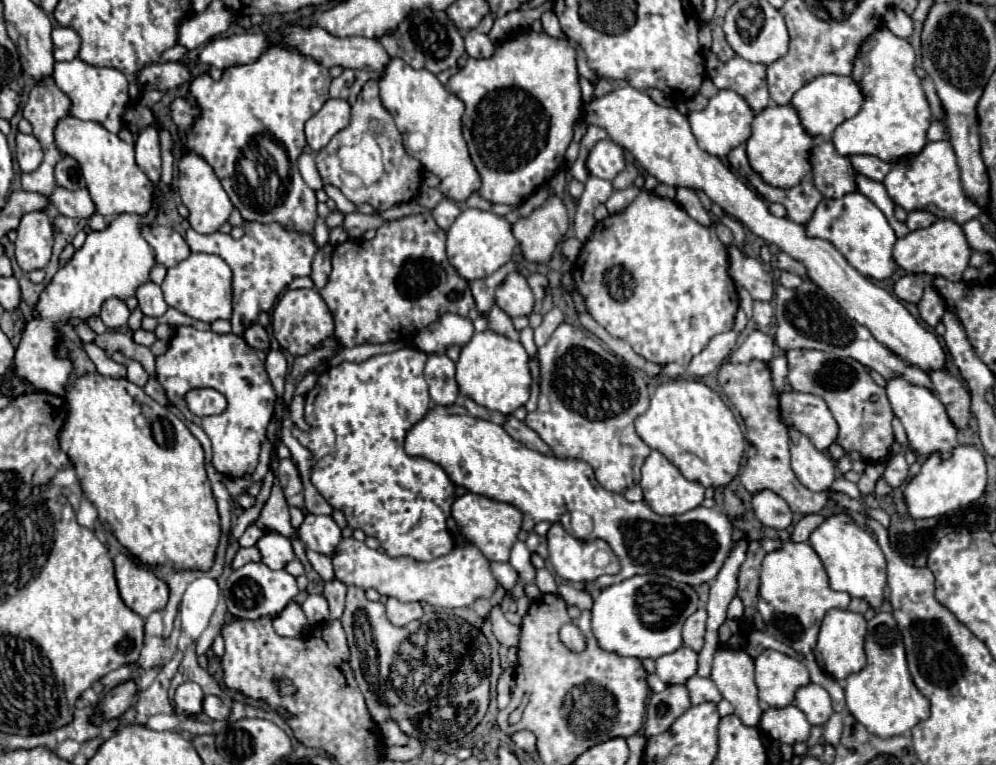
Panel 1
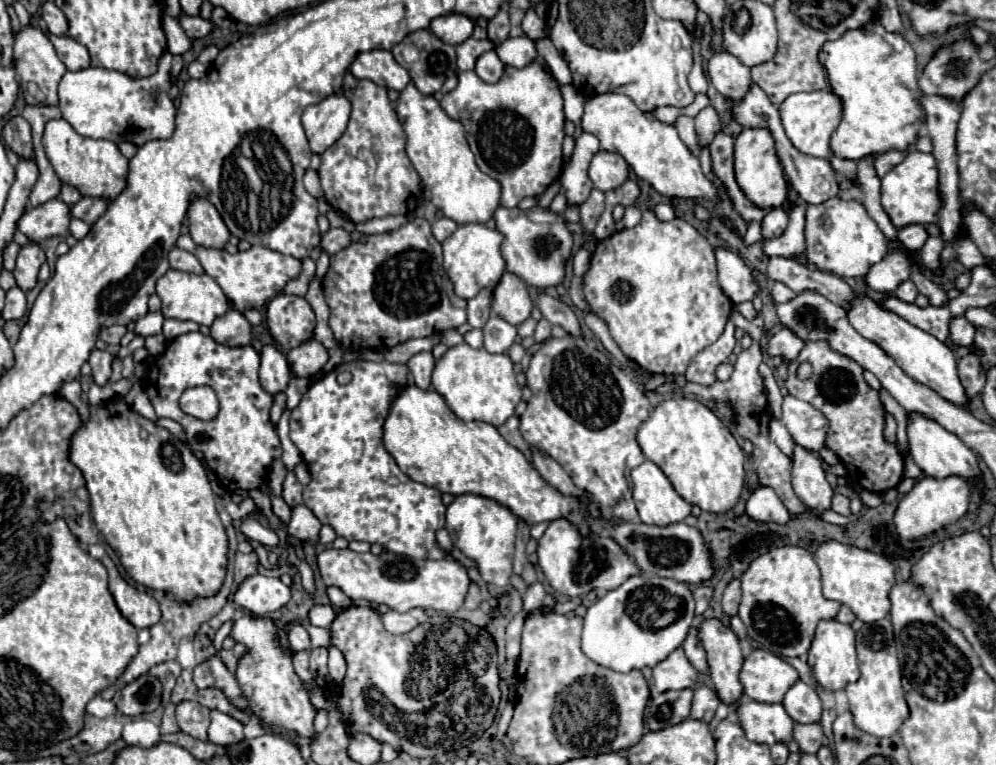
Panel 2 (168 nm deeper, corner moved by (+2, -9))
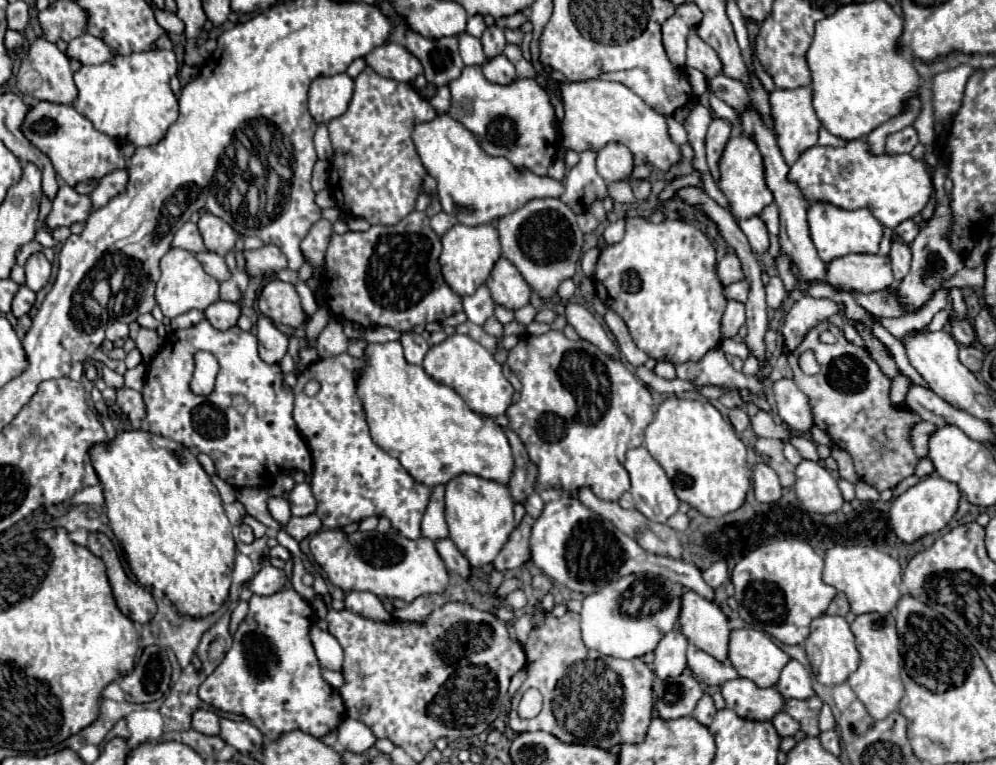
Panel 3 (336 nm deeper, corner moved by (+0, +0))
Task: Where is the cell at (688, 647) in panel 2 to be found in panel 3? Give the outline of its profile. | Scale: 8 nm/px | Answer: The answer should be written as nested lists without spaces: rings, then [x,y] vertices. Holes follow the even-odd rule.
[[[689,645],[687,649],[687,665],[695,673],[699,681],[705,685],[723,685],[731,679],[737,679],[737,671],[731,665],[723,665],[709,653],[697,649],[695,645]]]

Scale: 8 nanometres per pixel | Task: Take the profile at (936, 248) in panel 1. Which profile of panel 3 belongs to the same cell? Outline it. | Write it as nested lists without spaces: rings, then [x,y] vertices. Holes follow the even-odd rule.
[[[845,255],[827,265],[829,285],[845,291],[879,291],[895,283],[891,259],[885,255]]]

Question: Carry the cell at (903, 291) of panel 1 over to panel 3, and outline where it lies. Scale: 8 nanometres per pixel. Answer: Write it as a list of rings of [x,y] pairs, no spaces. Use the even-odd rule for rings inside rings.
[[[893,243],[889,257],[891,257],[891,263],[893,263],[895,283],[899,283],[899,281],[905,279],[905,275],[909,273],[909,267],[911,267],[909,245],[905,245],[905,243]]]

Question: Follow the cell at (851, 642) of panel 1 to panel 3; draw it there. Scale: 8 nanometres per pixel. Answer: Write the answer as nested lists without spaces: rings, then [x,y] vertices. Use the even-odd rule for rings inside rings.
[[[821,615],[811,623],[811,635],[807,639],[807,655],[811,659],[815,677],[823,685],[845,683],[847,677],[859,667],[859,651],[855,647],[855,637],[849,629],[845,617],[839,615]]]

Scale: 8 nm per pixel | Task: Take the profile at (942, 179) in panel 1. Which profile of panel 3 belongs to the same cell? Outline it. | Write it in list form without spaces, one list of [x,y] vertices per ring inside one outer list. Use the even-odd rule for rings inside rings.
[[[865,139],[849,141],[845,147],[811,147],[791,167],[789,179],[797,183],[805,197],[813,201],[827,201],[841,209],[867,207],[887,229],[919,215],[933,193],[929,165],[913,155],[871,155]]]

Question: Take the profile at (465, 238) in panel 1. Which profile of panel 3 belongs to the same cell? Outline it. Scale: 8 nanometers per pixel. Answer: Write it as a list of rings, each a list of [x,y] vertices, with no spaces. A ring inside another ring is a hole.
[[[457,223],[441,237],[441,243],[443,243],[443,251],[441,251],[441,257],[439,257],[441,273],[447,281],[447,285],[461,297],[473,295],[473,291],[489,279],[497,259],[501,257],[499,233],[497,233],[497,227],[491,225],[491,223],[475,225],[475,227]]]

